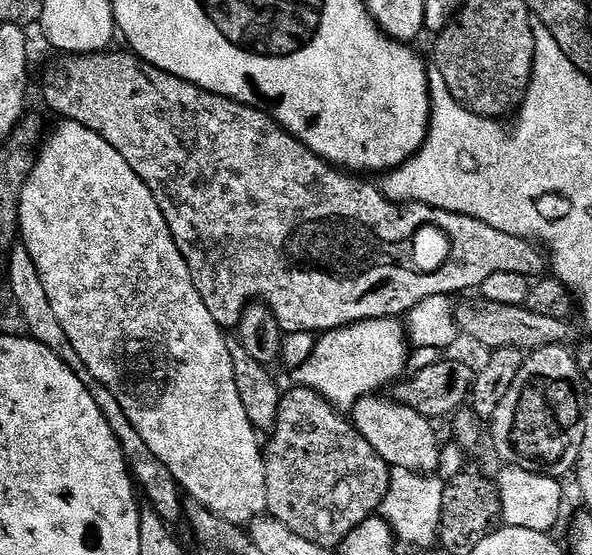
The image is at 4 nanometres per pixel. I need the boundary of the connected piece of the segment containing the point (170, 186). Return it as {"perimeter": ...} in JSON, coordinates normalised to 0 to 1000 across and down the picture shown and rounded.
{"perimeter":[[[196,90],[166,92],[160,99],[108,95],[95,103],[74,128],[74,186],[91,205],[101,207],[95,211],[145,225],[145,232],[186,254],[186,261],[193,261],[193,268],[199,268],[199,276],[213,283],[213,297],[220,297],[220,305],[233,312],[236,324],[253,341],[260,362],[267,362],[267,377],[274,377],[274,391],[280,391],[287,420],[321,485],[328,521],[334,521],[334,535],[341,535],[348,557],[355,557],[355,566],[361,578],[368,578],[372,591],[404,591],[414,553],[427,542],[438,542],[459,559],[475,596],[481,600],[569,596],[574,589],[588,589],[593,582],[610,582],[620,575],[688,569],[709,542],[740,530],[764,535],[770,532],[769,524],[802,526],[814,514],[814,506],[821,506],[821,499],[829,499],[833,492],[875,492],[905,499],[917,490],[912,488],[917,481],[921,486],[921,454],[900,432],[848,420],[848,413],[834,413],[834,405],[821,405],[792,387],[760,384],[718,366],[660,366],[633,328],[620,330],[615,324],[620,321],[603,319],[573,301],[563,301],[559,294],[517,268],[517,261],[510,261],[510,254],[498,250],[483,232],[471,229],[449,202],[355,168],[307,139],[294,139],[215,90]]]}

